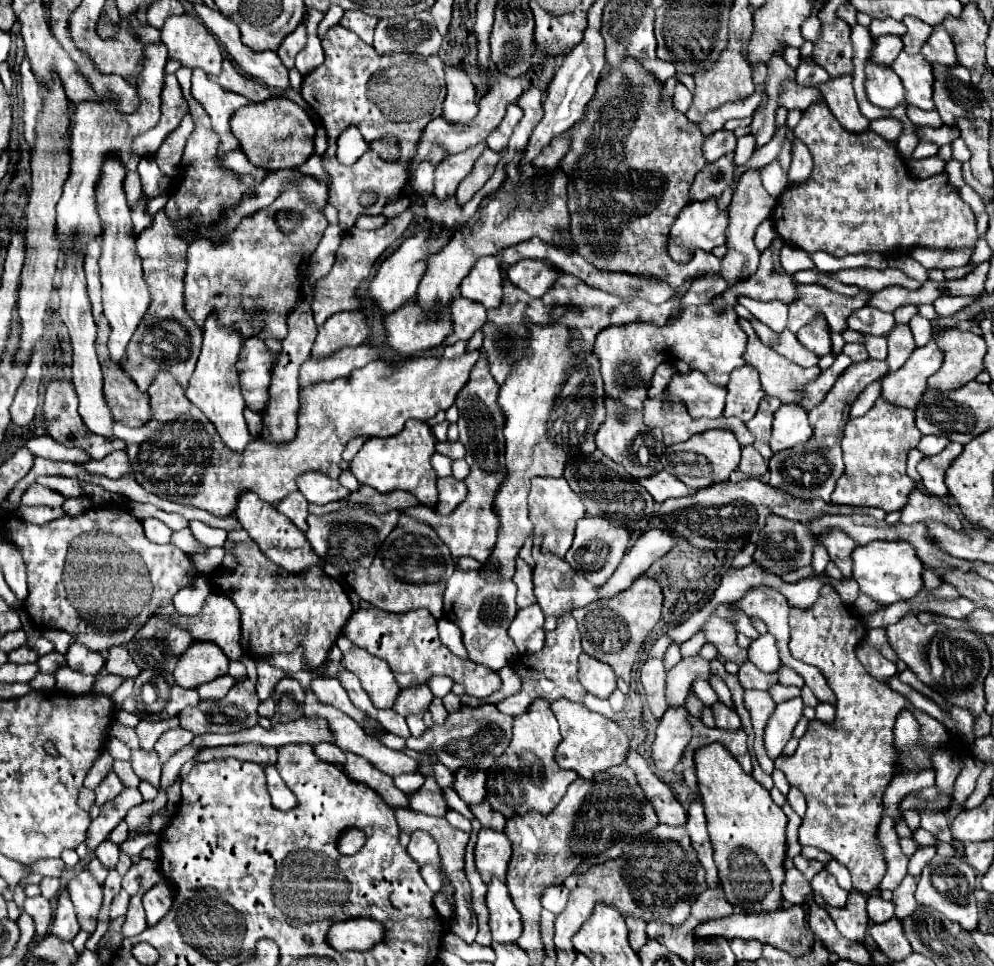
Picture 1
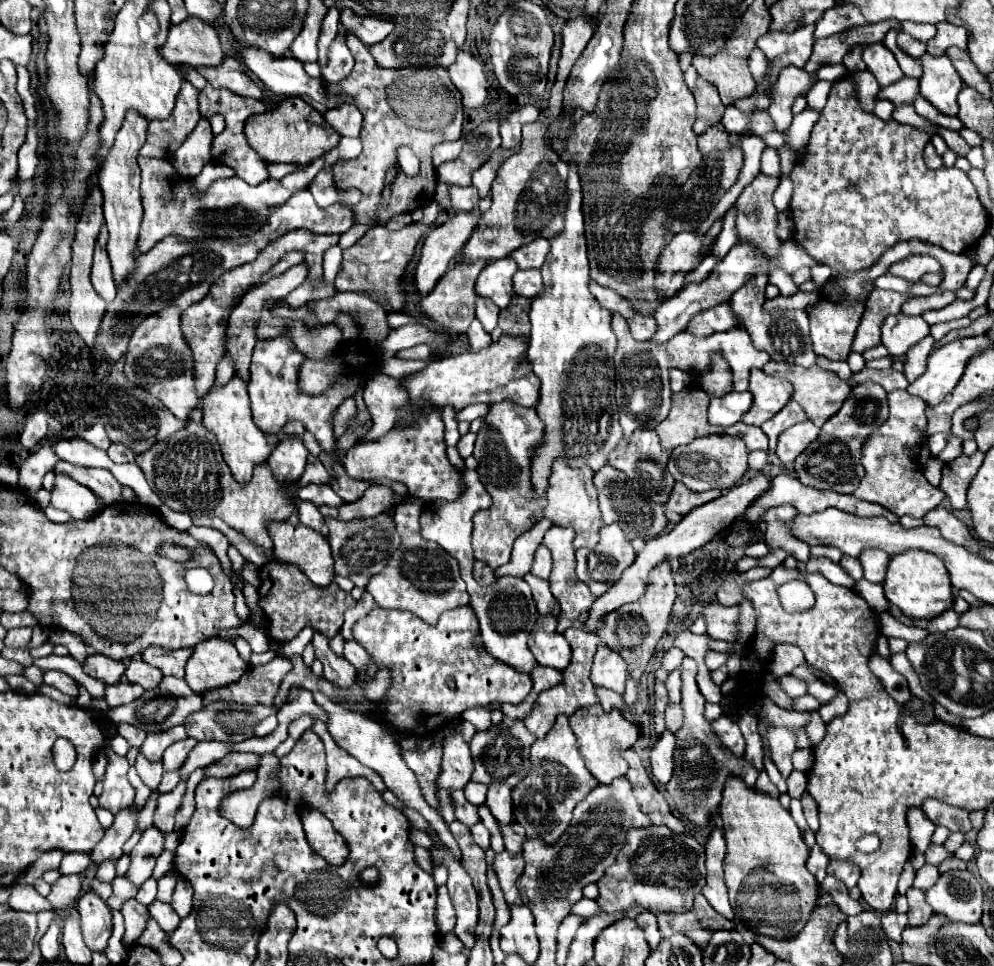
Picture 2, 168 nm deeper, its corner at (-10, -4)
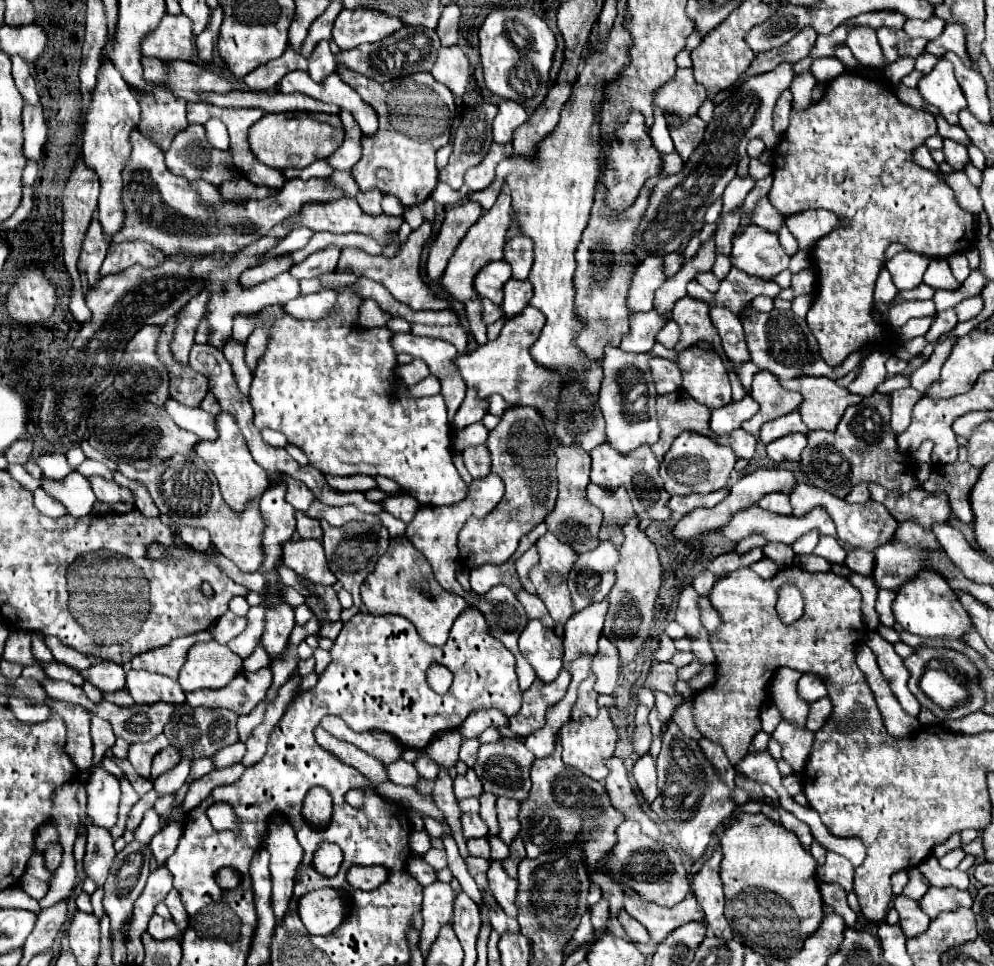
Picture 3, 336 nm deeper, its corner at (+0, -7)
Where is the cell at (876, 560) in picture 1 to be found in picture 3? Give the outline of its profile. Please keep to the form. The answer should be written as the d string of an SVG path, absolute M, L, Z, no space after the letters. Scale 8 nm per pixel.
M926 571L920 573L916 579L908 581L896 591L894 599L894 615L896 621L910 633L920 635L924 639L958 639L964 641L964 635L972 627L970 615L964 611L964 607L958 601L958 593L948 585L948 581L936 573L936 571Z

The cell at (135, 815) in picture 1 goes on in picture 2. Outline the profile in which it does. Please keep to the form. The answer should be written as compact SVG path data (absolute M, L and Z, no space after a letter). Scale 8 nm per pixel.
M150 826L142 832L140 842L134 846L130 852L130 868L128 868L128 878L140 886L140 882L146 882L152 876L152 868L160 852L164 850L164 832L158 830L156 826Z

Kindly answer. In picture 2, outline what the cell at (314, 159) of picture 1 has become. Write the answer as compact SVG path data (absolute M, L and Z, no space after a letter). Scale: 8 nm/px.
M138 158L138 164L142 170L142 206L144 206L138 250L140 254L144 254L152 246L156 246L164 236L234 238L234 232L238 232L240 226L246 228L262 226L272 206L284 204L296 190L304 190L308 186L308 182L324 168L324 158L318 158L312 164L298 168L296 172L284 176L280 182L264 180L256 186L250 186L242 178L234 176L226 180L216 180L206 192L192 190L190 182L180 178L168 160Z

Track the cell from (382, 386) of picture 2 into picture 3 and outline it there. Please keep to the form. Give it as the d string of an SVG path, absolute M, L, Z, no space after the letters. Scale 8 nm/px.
M428 375L418 385L410 387L410 395L436 395L440 393L440 381L434 375Z

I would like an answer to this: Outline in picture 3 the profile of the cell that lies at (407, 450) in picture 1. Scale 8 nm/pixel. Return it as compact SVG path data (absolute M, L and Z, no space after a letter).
M342 289L338 293L336 305L332 315L318 319L318 321L310 321L310 319L296 319L292 315L288 315L284 311L284 305L270 305L268 309L258 313L258 323L268 327L268 345L266 345L266 353L260 359L260 367L258 373L254 375L252 381L252 389L250 389L250 397L252 397L252 407L254 407L254 425L258 429L274 429L280 431L288 437L288 443L298 445L306 457L308 463L312 467L316 467L318 471L322 471L324 475L384 475L394 479L402 489L406 489L412 497L416 497L422 505L454 505L456 501L462 501L462 497L466 497L466 483L460 479L454 463L452 463L452 427L446 415L446 405L444 399L440 395L434 397L410 397L408 389L398 381L396 377L396 351L392 347L392 331L388 327L360 327L358 325L358 307L360 307L362 299L358 297L358 293L350 291L350 289Z

